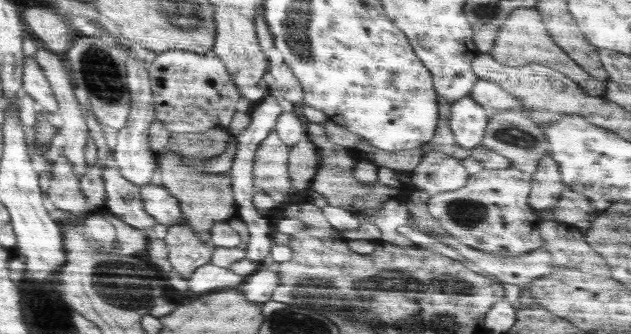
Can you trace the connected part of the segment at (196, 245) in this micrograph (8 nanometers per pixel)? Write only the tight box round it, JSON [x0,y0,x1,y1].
[164,225,212,275]

